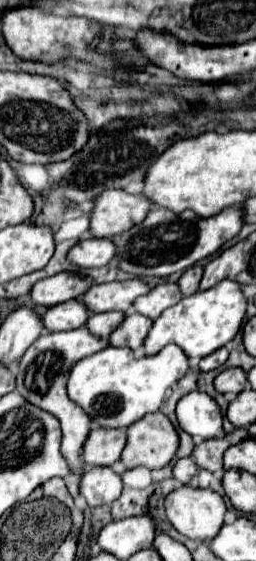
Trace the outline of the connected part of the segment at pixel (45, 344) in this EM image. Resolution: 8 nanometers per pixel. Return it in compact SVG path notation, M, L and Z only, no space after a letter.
M86 326L68 330L68 332L52 332L52 334L42 334L22 356L20 366L18 366L18 376L16 376L16 392L22 394L30 404L44 408L46 412L54 414L60 424L62 424L62 454L66 456L68 464L72 466L72 472L76 476L82 476L84 472L84 462L80 460L80 450L82 444L90 432L90 418L84 414L80 406L76 406L68 394L66 394L66 380L72 370L72 366L82 360L84 356L90 356L106 346L104 340L92 336Z

